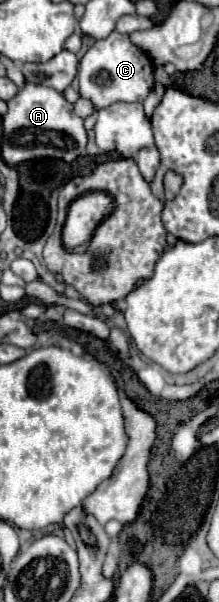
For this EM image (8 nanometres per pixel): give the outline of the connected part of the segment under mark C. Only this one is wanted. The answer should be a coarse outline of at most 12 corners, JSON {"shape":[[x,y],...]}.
{"shape":[[112,31],[78,63],[80,95],[96,109],[142,103],[152,59]]}

